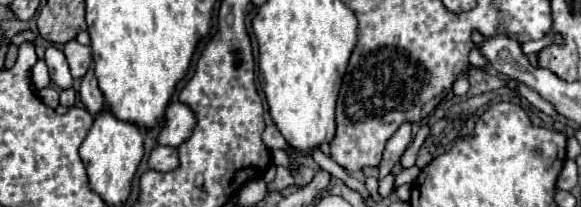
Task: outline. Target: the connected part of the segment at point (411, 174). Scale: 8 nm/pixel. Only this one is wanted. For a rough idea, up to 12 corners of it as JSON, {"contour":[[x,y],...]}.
{"contour":[[415,165],[402,170],[393,191],[403,184],[413,184],[421,170]]}

